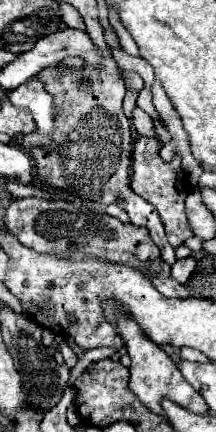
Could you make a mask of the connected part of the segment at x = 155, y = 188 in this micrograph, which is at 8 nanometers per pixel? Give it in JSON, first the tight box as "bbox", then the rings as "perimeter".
{"bbox":[131,137,193,247],"perimeter":[[[139,137],[135,143],[135,153],[133,153],[133,179],[131,179],[131,189],[143,197],[145,201],[149,201],[151,205],[155,205],[155,209],[159,211],[159,217],[165,225],[165,233],[167,239],[171,243],[171,247],[179,247],[183,245],[185,239],[189,239],[193,233],[187,225],[187,217],[185,217],[185,209],[183,209],[183,201],[189,193],[189,183],[187,177],[181,169],[181,161],[179,157],[175,157],[171,163],[165,163],[159,157],[159,143],[157,137],[155,139],[145,139]]]}

